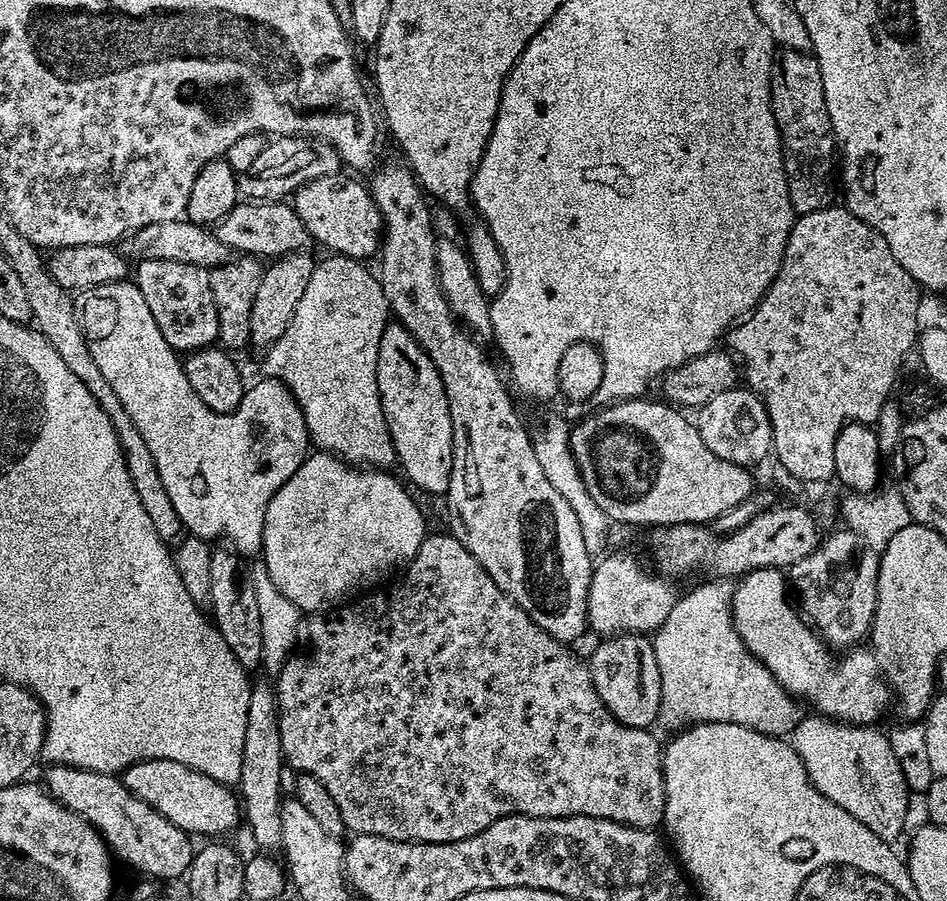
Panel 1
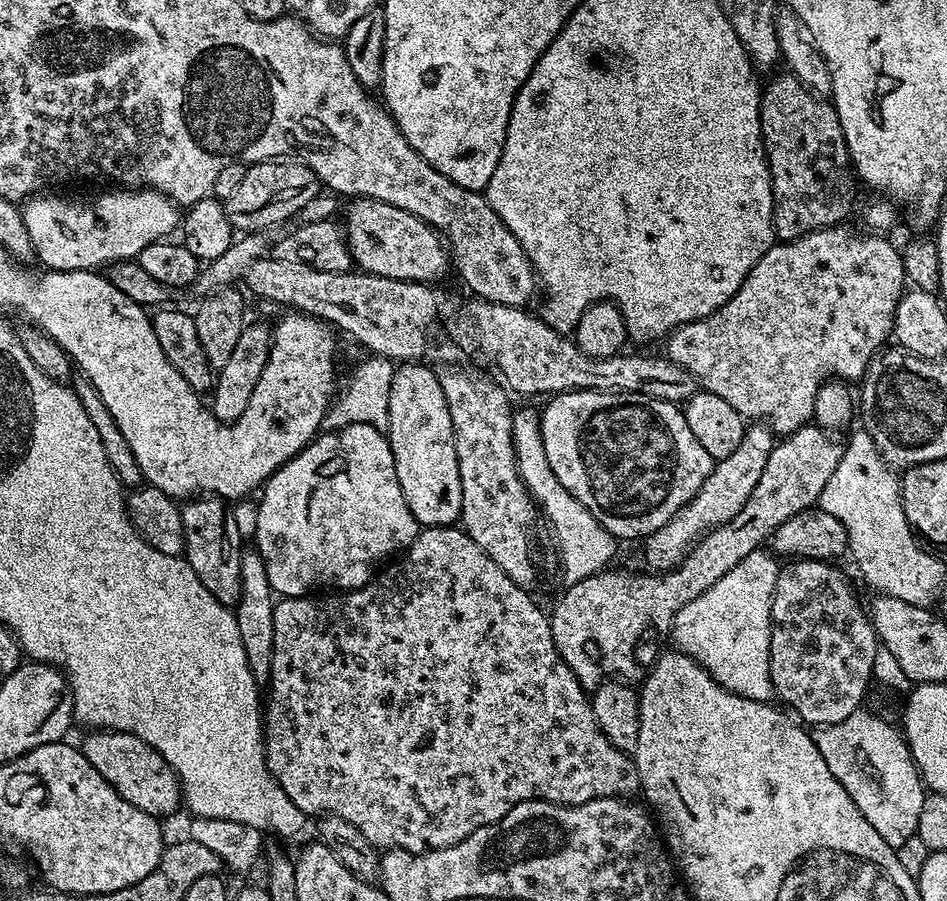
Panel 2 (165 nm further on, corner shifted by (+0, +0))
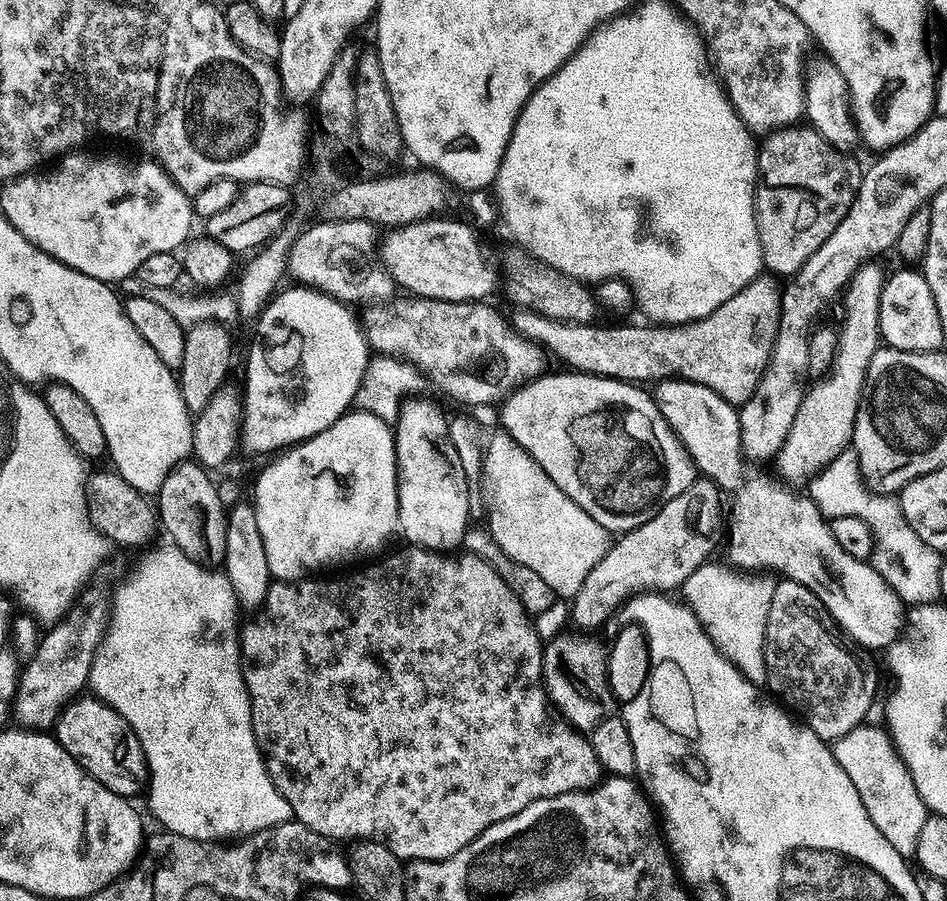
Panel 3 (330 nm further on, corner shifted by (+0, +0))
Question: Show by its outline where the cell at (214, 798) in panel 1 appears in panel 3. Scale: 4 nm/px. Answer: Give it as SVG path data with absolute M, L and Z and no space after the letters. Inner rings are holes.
M80 694L65 704L54 725L56 741L61 744L84 771L102 786L122 797L132 798L148 782L148 763L134 730L111 706L92 694Z

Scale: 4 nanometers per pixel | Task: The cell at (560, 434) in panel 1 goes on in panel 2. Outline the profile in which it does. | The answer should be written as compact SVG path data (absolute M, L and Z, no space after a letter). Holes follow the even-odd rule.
M519 407L512 417L512 437L520 477L523 478L532 499L539 504L547 521L549 518L554 528L553 535L556 534L559 539L558 542L556 541L556 548L565 583L576 584L611 565L618 538L602 527L601 523L594 518L594 514L590 514L588 508L582 506L580 500L574 498L555 477L554 470L546 459L545 446L542 445L540 412L537 409Z

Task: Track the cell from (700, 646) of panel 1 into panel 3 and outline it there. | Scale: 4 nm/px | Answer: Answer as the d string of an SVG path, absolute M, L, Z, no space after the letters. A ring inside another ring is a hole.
M709 562L698 566L682 586L682 596L716 647L752 684L767 685L768 667L764 653L766 622L770 614L773 579L766 574L743 574L723 563Z

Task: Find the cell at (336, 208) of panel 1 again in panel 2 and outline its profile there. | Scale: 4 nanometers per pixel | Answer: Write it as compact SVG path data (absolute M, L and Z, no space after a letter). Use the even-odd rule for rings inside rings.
M356 198L348 208L348 217L342 220L344 235L355 267L362 272L378 274L395 280L414 280L417 282L436 282L444 271L450 268L450 252L441 235L435 228L422 222L414 214L406 210L398 210L398 206L390 206L381 200L365 200Z

